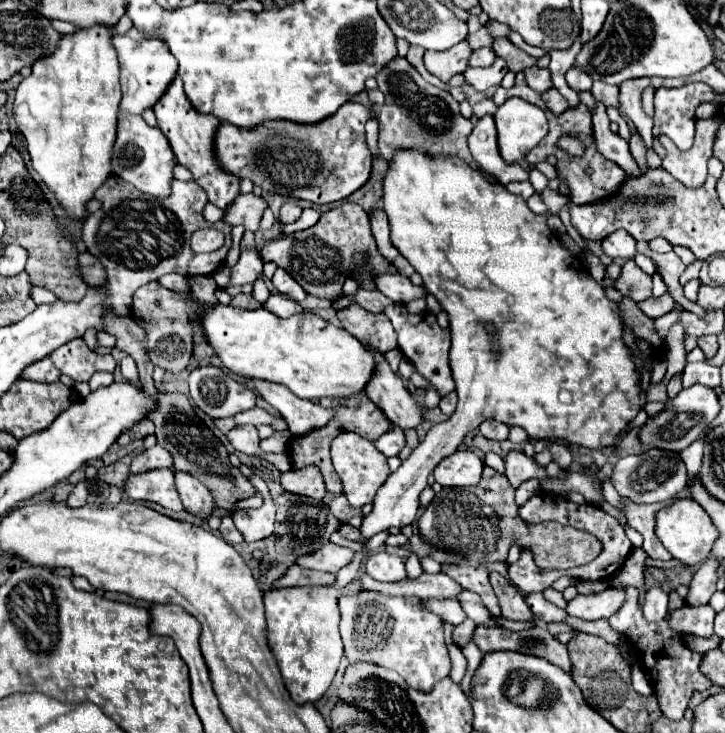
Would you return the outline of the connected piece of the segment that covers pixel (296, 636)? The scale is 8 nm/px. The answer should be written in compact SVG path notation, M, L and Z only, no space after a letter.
M381 532L379 536L369 538L363 544L361 552L355 552L353 562L349 562L339 574L341 580L335 586L303 586L303 588L275 588L263 594L265 602L265 618L267 618L267 632L269 632L269 646L275 654L279 664L281 676L291 698L297 704L315 702L319 700L333 682L333 676L343 658L343 642L339 636L339 606L337 598L347 588L349 582L357 576L363 560L367 554L377 552L389 532Z

